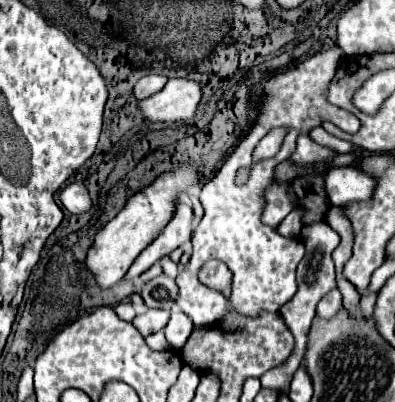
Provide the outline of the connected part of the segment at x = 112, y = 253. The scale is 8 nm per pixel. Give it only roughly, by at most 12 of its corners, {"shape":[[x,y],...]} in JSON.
{"shape":[[190,166],[158,176],[96,234],[84,264],[100,288],[124,278],[170,220]]}

